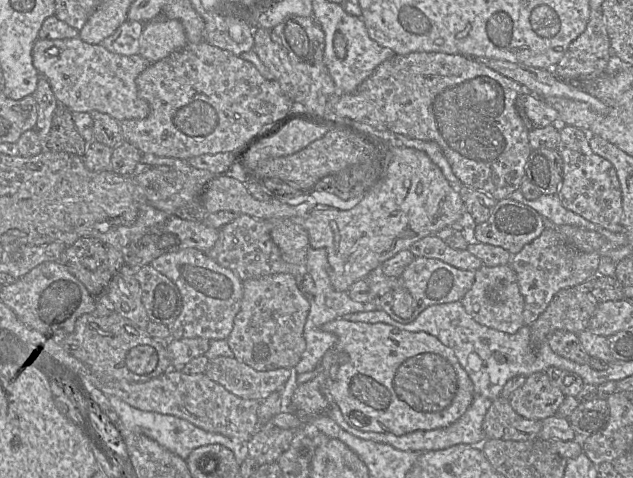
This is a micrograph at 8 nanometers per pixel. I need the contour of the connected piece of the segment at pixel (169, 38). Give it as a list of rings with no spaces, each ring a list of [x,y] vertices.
[[[155,19],[144,24],[139,38],[139,54],[153,63],[187,44],[185,30],[180,21]]]

